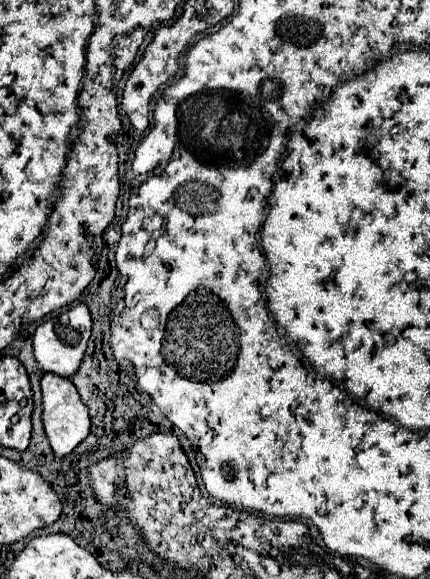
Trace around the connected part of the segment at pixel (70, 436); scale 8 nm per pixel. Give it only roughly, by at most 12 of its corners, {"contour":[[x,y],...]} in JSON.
{"contour":[[44,374],[42,424],[58,458],[88,434],[70,378]]}

